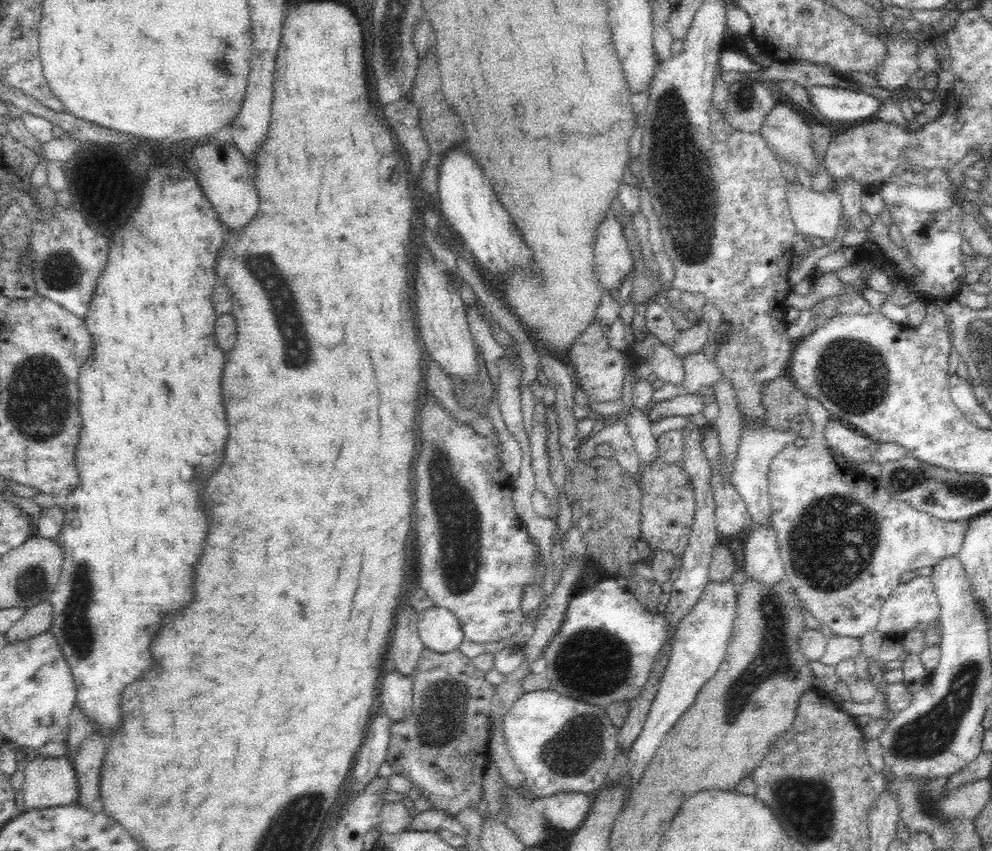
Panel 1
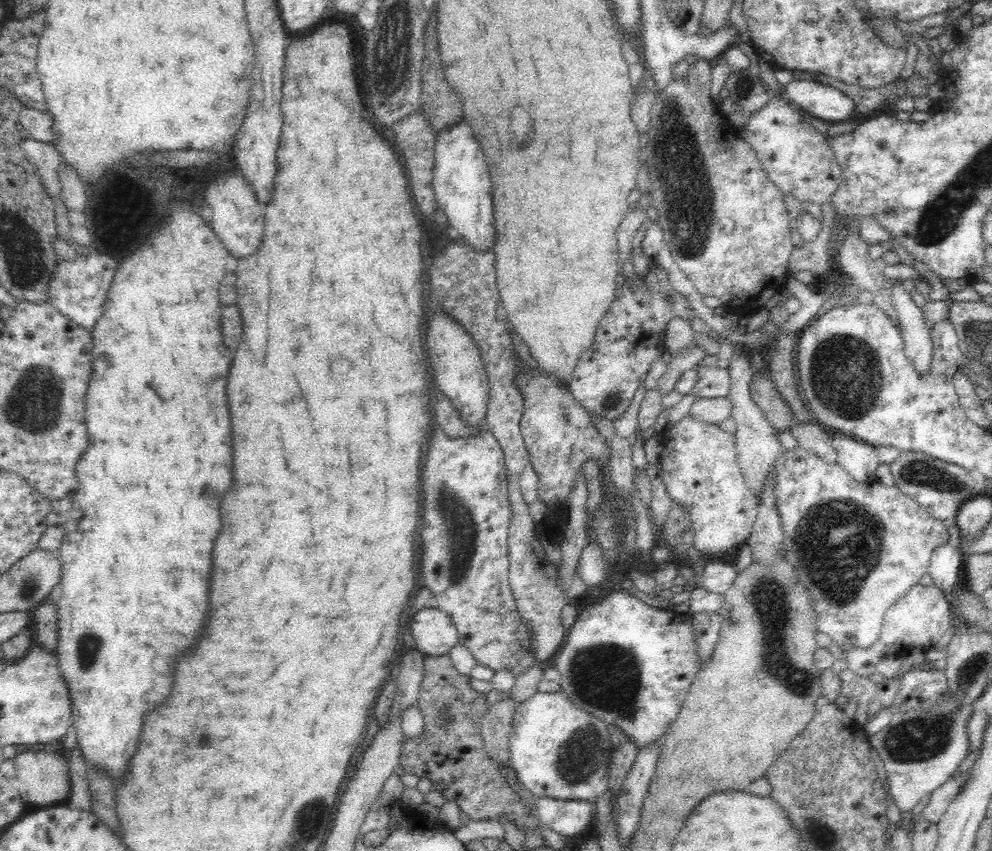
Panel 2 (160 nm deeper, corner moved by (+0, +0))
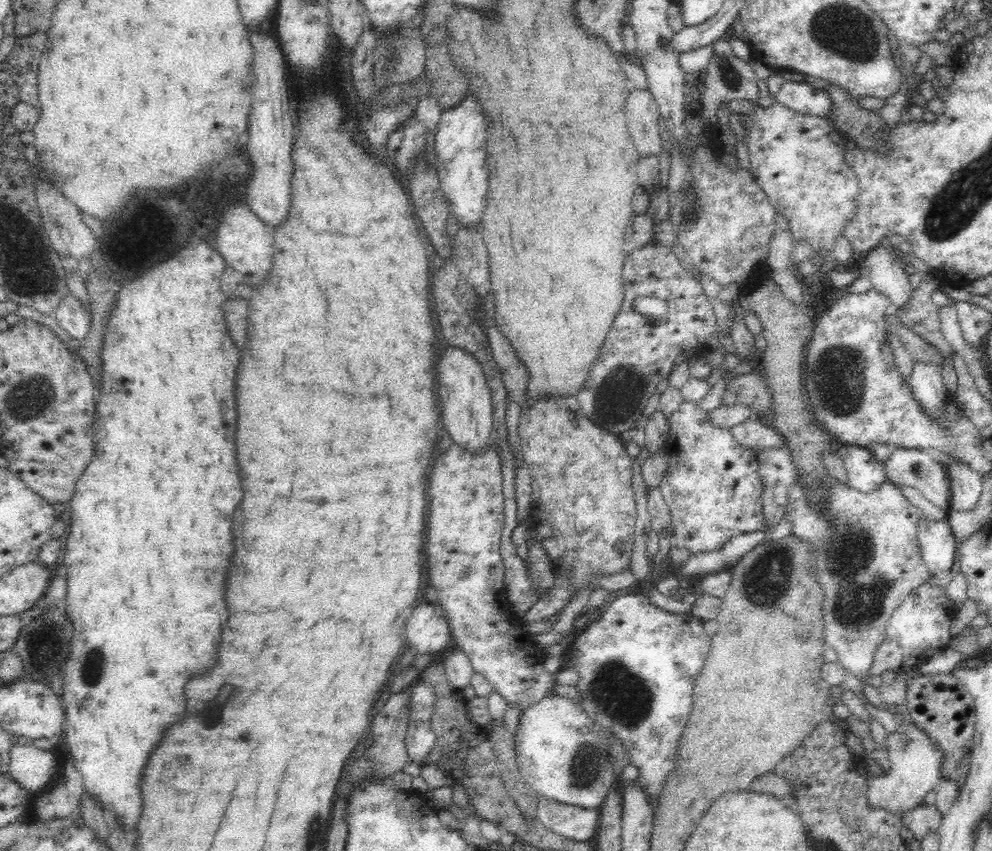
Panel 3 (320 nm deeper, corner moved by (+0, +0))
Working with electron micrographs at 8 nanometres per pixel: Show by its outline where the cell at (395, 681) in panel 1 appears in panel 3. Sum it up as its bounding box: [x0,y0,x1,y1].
[405,721,436,767]

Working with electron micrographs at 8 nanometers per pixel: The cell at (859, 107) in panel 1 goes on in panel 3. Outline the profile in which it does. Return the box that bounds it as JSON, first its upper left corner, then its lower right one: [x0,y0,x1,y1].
[774,81,832,117]

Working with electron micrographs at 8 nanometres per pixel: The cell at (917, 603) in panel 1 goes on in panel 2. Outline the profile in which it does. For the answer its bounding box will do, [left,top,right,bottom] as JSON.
[845,586,951,679]

